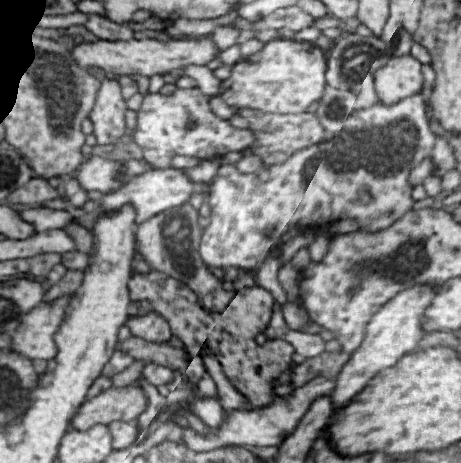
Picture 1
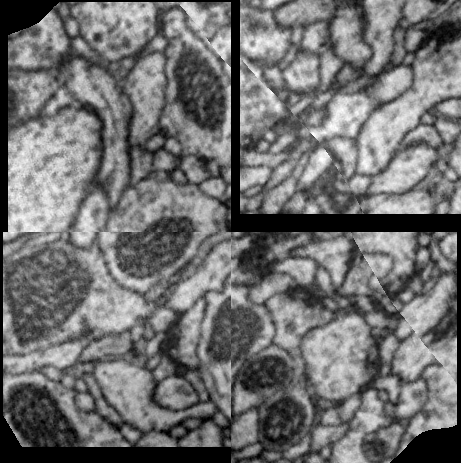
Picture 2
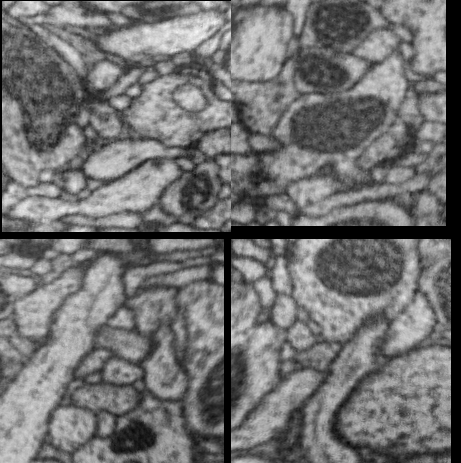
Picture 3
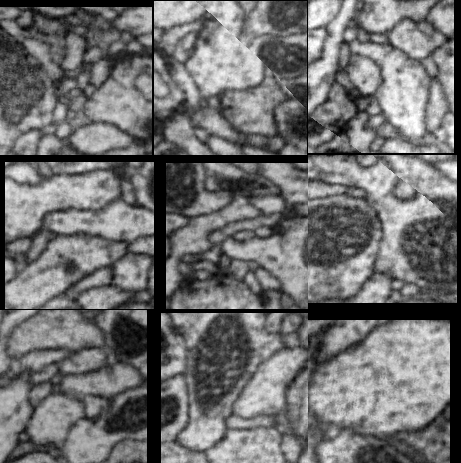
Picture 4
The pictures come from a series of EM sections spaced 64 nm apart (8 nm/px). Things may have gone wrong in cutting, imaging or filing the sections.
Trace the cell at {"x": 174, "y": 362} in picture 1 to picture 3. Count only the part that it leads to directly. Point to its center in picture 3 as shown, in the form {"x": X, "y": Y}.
{"x": 126, "y": 345}

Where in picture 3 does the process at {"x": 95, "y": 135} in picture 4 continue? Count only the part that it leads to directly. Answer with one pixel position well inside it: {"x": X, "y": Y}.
{"x": 114, "y": 161}

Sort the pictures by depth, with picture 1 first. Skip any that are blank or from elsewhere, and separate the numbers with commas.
1, 3, 2, 4

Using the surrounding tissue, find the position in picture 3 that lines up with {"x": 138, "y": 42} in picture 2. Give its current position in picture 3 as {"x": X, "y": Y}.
{"x": 248, "y": 462}

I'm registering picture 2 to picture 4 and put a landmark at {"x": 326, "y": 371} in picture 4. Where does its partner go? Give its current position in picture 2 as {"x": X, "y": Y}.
{"x": 90, "y": 154}

